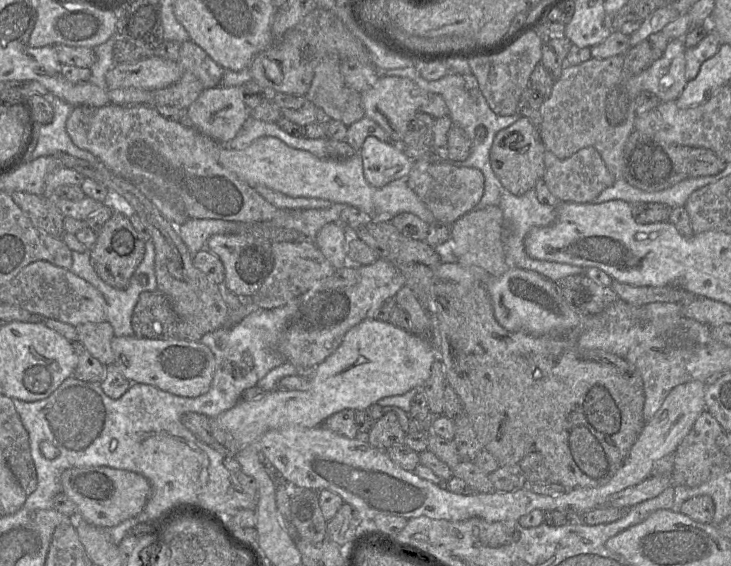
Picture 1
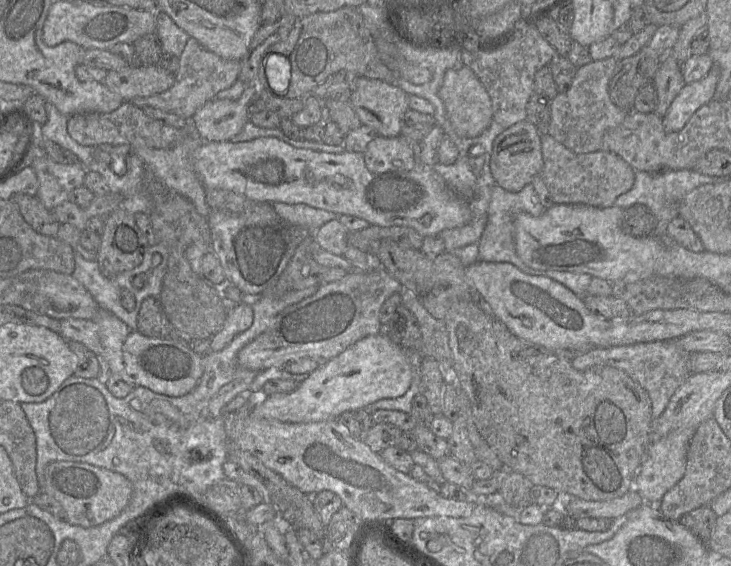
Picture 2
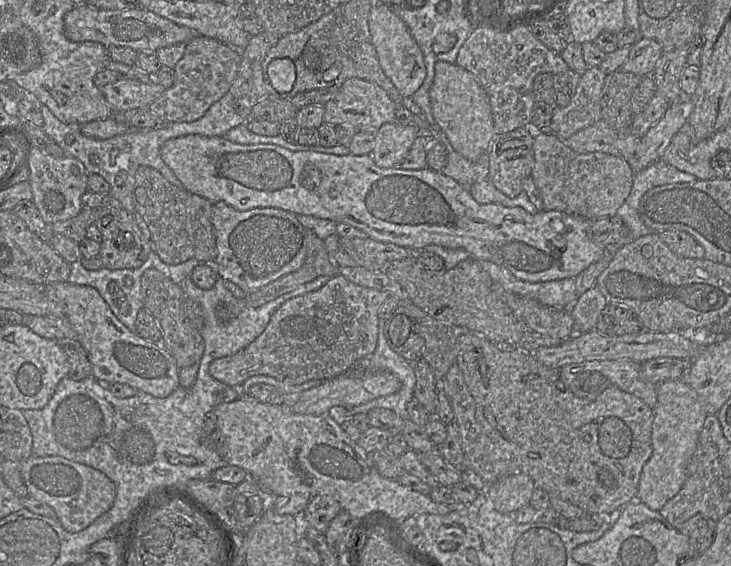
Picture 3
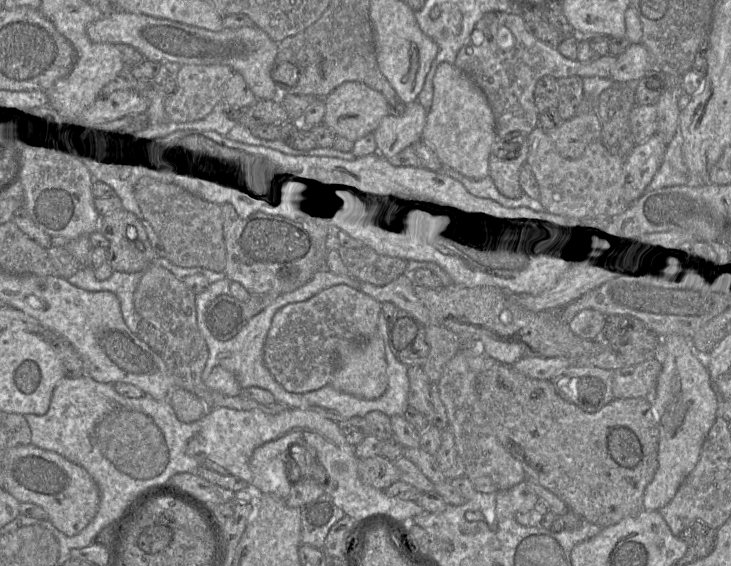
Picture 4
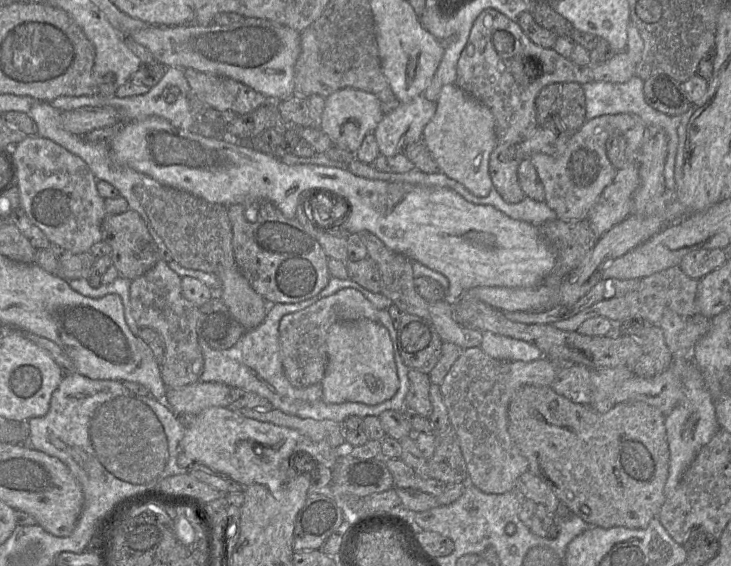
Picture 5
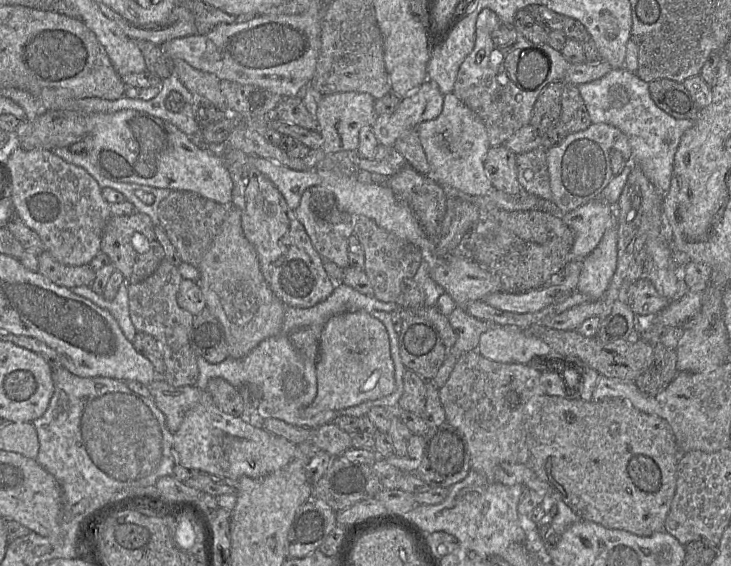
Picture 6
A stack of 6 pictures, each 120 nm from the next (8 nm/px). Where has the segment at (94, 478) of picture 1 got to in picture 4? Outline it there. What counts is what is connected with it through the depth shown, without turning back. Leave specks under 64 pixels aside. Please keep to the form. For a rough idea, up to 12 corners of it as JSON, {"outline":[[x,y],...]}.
{"outline":[[32,444],[1,457],[3,488],[69,537],[95,517],[91,475]]}

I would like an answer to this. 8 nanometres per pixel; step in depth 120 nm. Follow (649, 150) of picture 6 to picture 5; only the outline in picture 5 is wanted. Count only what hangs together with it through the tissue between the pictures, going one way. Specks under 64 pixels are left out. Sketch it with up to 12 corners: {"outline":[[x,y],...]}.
{"outline":[[637,75],[625,83],[583,84],[587,120],[630,113],[668,137],[664,164],[667,191],[676,187],[675,163],[681,116],[645,100]]}

